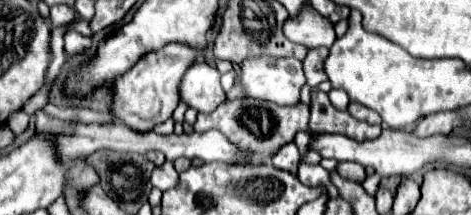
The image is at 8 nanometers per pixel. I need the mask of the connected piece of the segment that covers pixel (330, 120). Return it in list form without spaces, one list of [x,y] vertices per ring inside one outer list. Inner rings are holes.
[[[313,89],[311,101],[313,103],[311,103],[309,127],[311,129],[325,129],[325,131],[315,131],[315,133],[341,133],[341,135],[347,135],[357,141],[375,139],[381,133],[379,125],[369,125],[369,123],[353,119],[347,111],[337,111],[331,105],[329,97],[321,91]]]

